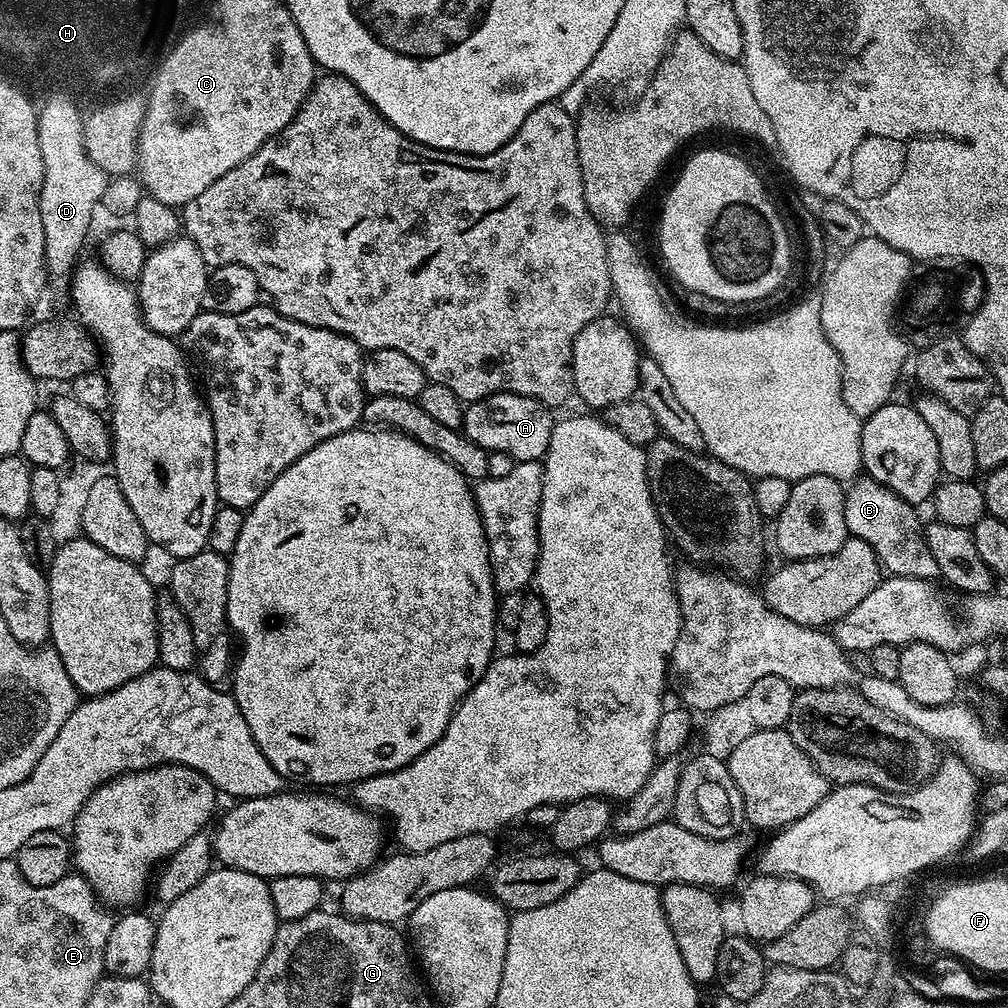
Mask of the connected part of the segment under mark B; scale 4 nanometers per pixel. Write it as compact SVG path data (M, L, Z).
M857 478L851 481L844 494L844 505L849 537L865 540L874 550L876 559L891 575L931 581L939 577L938 562L934 562L934 554L930 554L930 546L926 546L925 525L920 524L920 516L916 513L919 511L913 505L907 504L902 498L898 498L898 494L871 478Z

